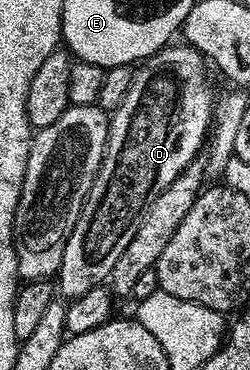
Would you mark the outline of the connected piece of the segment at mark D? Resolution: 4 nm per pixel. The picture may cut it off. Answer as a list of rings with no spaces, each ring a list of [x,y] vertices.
[[[167,44],[147,58],[133,71],[130,87],[122,102],[110,114],[108,140],[96,180],[82,205],[80,216],[64,244],[64,256],[56,275],[56,290],[63,299],[73,300],[103,285],[112,272],[112,264],[120,260],[120,252],[128,248],[132,236],[142,223],[142,217],[152,208],[156,196],[172,184],[177,174],[183,174],[195,161],[198,149],[203,149],[212,125],[210,78],[206,75],[207,59],[199,50],[185,44]]]

